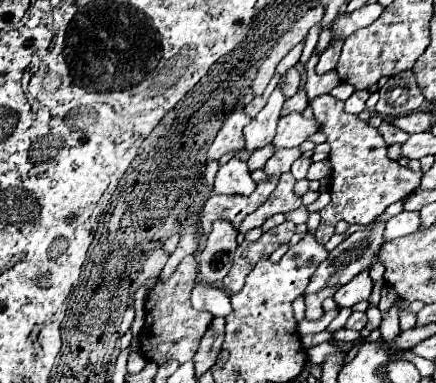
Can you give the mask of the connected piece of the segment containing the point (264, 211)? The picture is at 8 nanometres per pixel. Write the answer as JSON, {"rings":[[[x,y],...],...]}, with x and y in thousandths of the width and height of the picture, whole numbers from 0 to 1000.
{"rings":[[[649,452],[640,462],[640,478],[631,488],[631,499],[617,509],[617,520],[589,546],[580,551],[576,561],[567,561],[548,593],[553,608],[567,608],[571,598],[585,598],[585,593],[599,593],[603,577],[631,556],[658,556],[667,546],[681,546],[690,540],[690,514],[672,504],[672,457],[667,452]]]}

